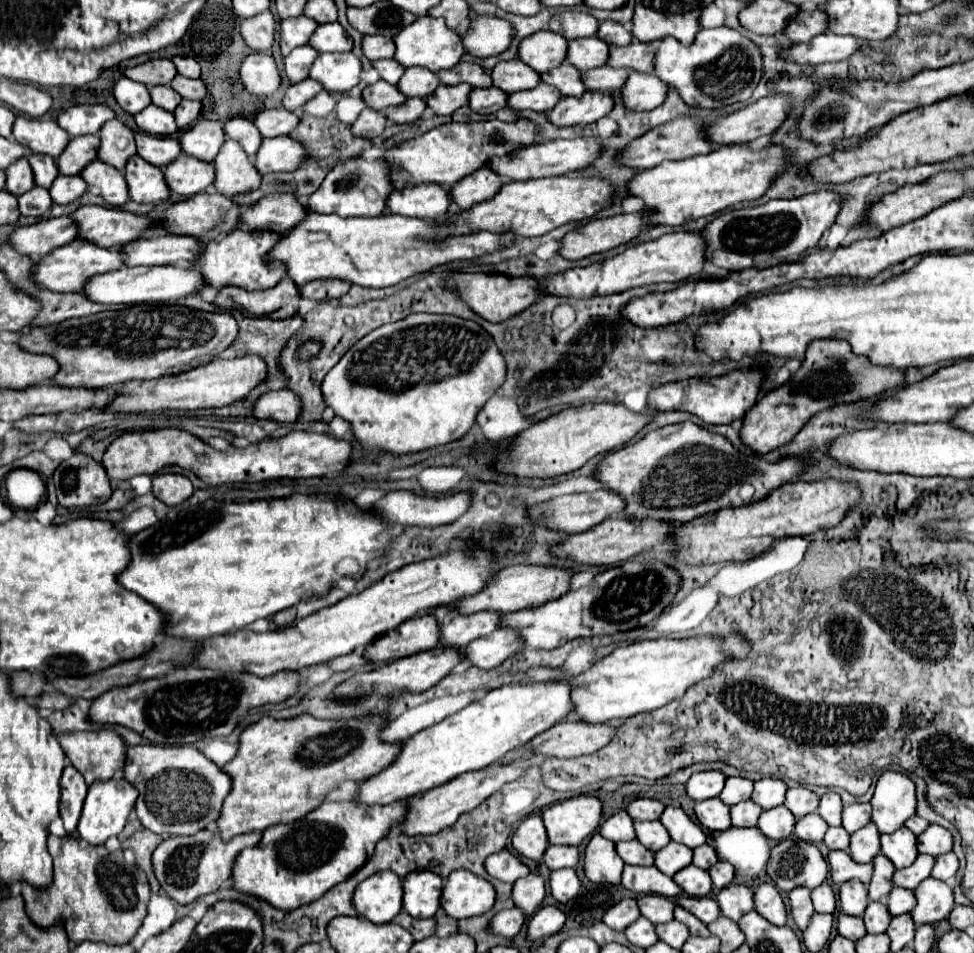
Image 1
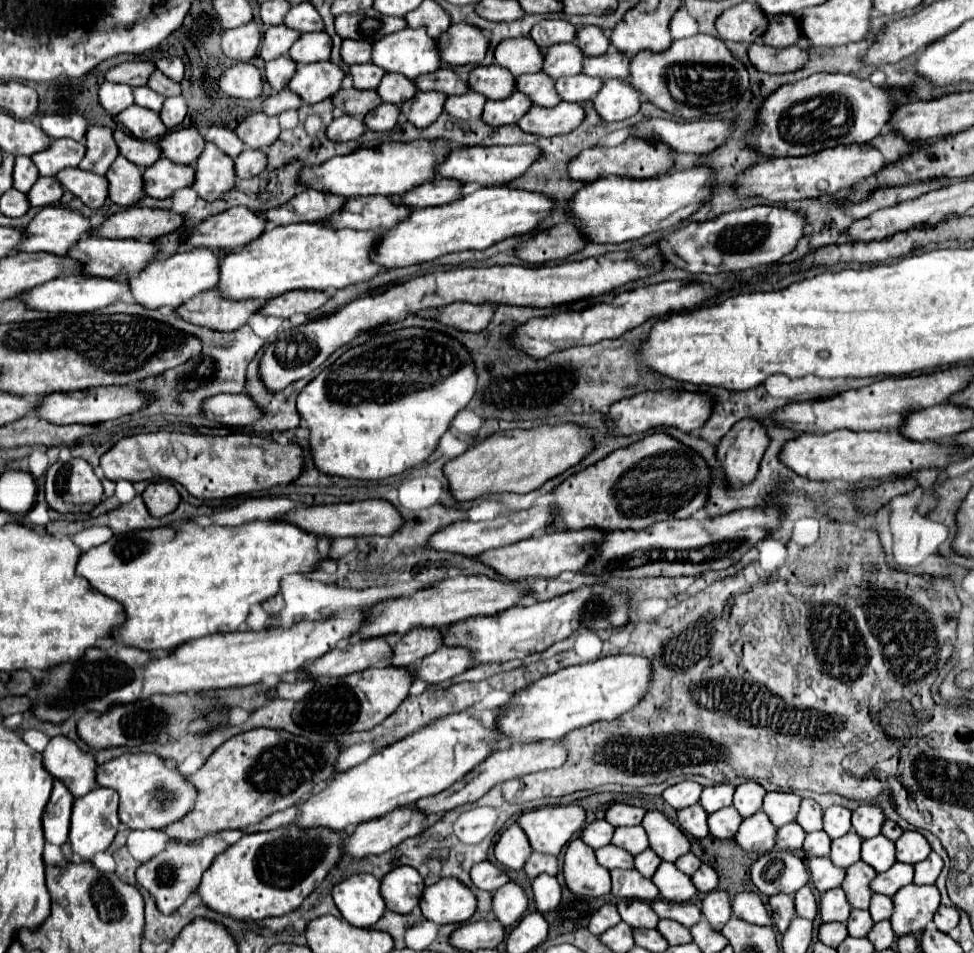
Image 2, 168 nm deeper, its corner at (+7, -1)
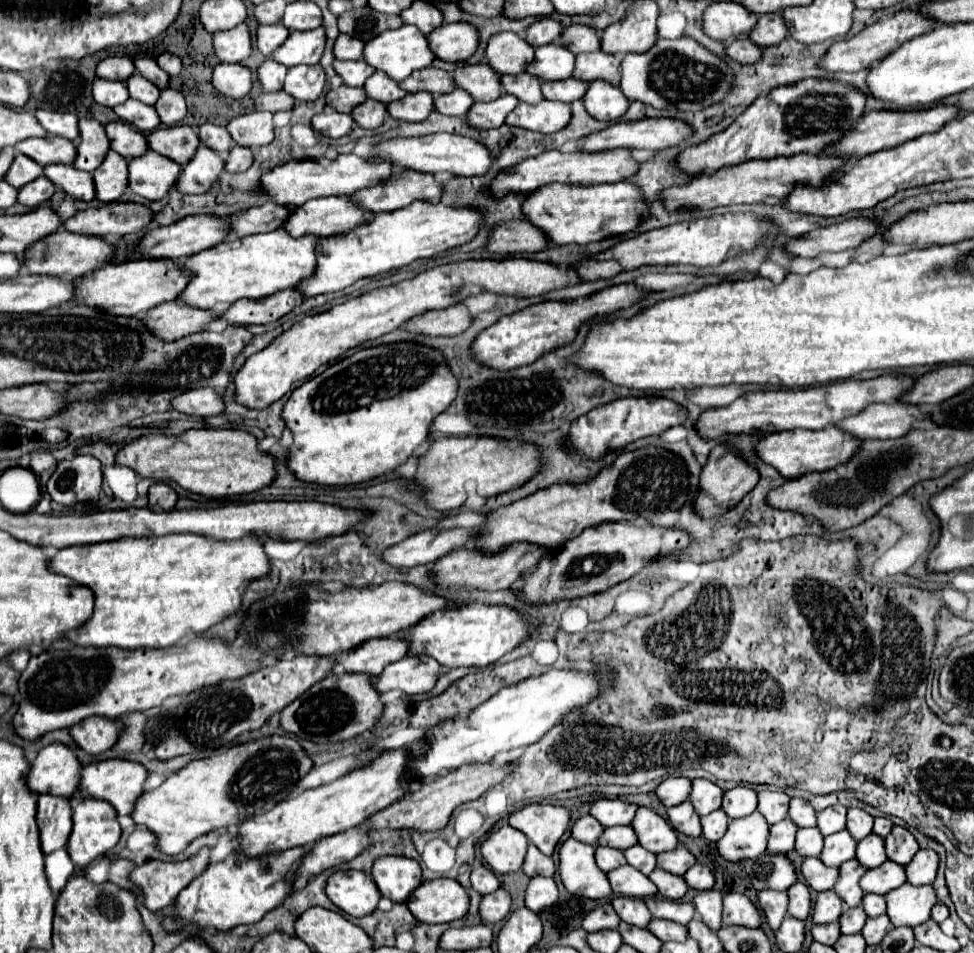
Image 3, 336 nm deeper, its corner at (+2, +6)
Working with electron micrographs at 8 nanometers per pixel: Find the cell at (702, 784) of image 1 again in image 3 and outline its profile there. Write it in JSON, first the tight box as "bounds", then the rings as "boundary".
{"bounds":[654,778,690,808],"boundary":[[[666,778],[656,790],[654,794],[658,796],[658,800],[670,808],[676,804],[682,804],[688,800],[690,794],[690,780],[688,778]]]}

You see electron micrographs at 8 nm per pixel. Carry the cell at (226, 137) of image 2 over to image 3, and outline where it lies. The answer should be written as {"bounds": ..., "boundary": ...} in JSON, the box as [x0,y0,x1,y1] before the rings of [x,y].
{"bounds":[198,124,232,154],"boundary":[[[202,124],[198,126],[198,138],[218,154],[228,154],[228,150],[232,148],[232,138],[224,126]]]}

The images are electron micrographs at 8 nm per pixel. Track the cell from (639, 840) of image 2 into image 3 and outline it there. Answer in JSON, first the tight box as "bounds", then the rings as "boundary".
{"bounds":[596,826,636,850],"boundary":[[[614,826],[614,828],[606,828],[602,832],[596,846],[608,846],[608,848],[626,850],[626,848],[630,848],[634,844],[636,844],[636,836],[634,836],[634,830],[630,826]]]}

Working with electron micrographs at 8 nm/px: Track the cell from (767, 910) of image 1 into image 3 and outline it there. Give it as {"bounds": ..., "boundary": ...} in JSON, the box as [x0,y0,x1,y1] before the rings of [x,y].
{"bounds":[722,894,762,928],"boundary":[[[724,894],[724,912],[722,926],[746,926],[758,928],[762,922],[762,914],[754,902],[750,902],[744,894]]]}

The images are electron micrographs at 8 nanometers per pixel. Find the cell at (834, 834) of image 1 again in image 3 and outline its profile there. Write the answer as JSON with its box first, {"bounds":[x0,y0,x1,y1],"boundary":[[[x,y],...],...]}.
{"bounds":[796,828,824,858],"boundary":[[[800,828],[796,832],[796,852],[804,858],[808,856],[820,856],[824,838],[818,832],[818,828]]]}

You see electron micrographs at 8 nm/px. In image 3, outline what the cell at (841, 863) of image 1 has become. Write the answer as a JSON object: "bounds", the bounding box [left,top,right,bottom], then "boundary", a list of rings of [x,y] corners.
{"bounds":[800,858,838,892],"boundary":[[[806,858],[800,872],[804,876],[804,882],[816,892],[832,890],[838,880],[838,868],[828,868],[818,858]]]}

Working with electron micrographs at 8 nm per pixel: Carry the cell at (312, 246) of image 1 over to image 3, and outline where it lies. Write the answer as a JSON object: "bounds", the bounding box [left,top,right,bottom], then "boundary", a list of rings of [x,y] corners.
{"bounds":[176,228,316,310],"boundary":[[[284,228],[216,244],[214,248],[198,252],[194,256],[186,256],[180,262],[180,266],[192,272],[194,278],[176,300],[200,310],[218,310],[218,306],[230,306],[240,298],[258,300],[284,288],[294,288],[302,278],[308,278],[314,272],[316,244],[316,236],[302,236],[294,240]]]}

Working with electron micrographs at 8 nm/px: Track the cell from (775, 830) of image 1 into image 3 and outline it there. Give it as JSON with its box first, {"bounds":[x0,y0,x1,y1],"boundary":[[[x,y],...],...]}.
{"bounds":[716,812,770,862],"boundary":[[[754,812],[746,818],[732,820],[726,834],[716,842],[716,848],[728,862],[756,860],[766,852],[768,830],[770,826],[766,824],[764,816],[760,816],[760,812]]]}

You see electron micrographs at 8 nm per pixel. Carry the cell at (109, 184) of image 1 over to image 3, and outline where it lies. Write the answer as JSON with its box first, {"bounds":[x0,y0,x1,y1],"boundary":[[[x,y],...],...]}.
{"bounds":[42,164,94,202],"boundary":[[[50,164],[44,168],[42,172],[50,182],[54,182],[56,186],[60,186],[68,196],[76,198],[76,200],[84,200],[90,202],[94,198],[94,180],[92,174],[76,170],[72,166],[66,164]]]}

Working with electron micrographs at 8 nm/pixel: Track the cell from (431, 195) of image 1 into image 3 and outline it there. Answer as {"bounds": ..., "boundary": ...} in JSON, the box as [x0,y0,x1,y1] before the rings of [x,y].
{"bounds":[284,196,374,238],"boundary":[[[330,196],[330,198],[310,200],[294,208],[294,212],[288,216],[284,226],[294,238],[308,234],[322,238],[322,236],[348,232],[356,224],[364,224],[370,218],[374,218],[374,214],[356,208],[356,204],[350,202],[348,198]]]}

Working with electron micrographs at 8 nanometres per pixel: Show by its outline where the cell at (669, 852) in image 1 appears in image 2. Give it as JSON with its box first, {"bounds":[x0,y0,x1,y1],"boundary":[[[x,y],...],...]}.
{"bounds":[635,849,663,877],"boundary":[[[645,849],[643,853],[639,853],[639,855],[635,857],[635,869],[637,869],[641,875],[651,877],[651,875],[657,871],[657,867],[661,865],[661,861],[663,861],[663,859],[657,859],[657,855],[653,855],[653,849]]]}

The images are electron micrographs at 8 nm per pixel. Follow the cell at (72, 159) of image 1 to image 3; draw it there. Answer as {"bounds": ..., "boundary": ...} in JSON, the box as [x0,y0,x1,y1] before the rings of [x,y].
{"bounds":[14,136,76,164],"boundary":[[[44,136],[44,138],[28,138],[14,146],[16,152],[32,158],[34,162],[48,164],[72,164],[76,156],[76,146],[60,136]]]}

